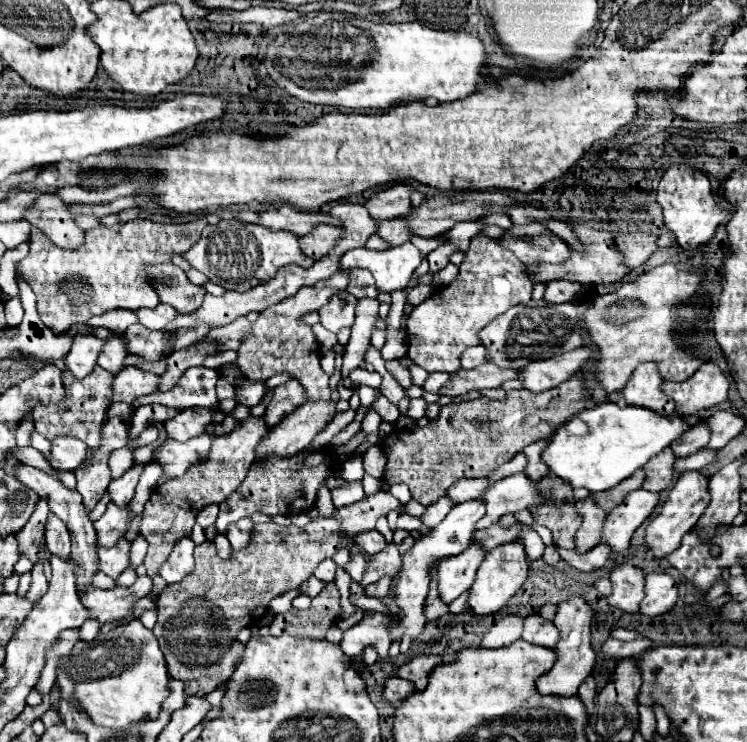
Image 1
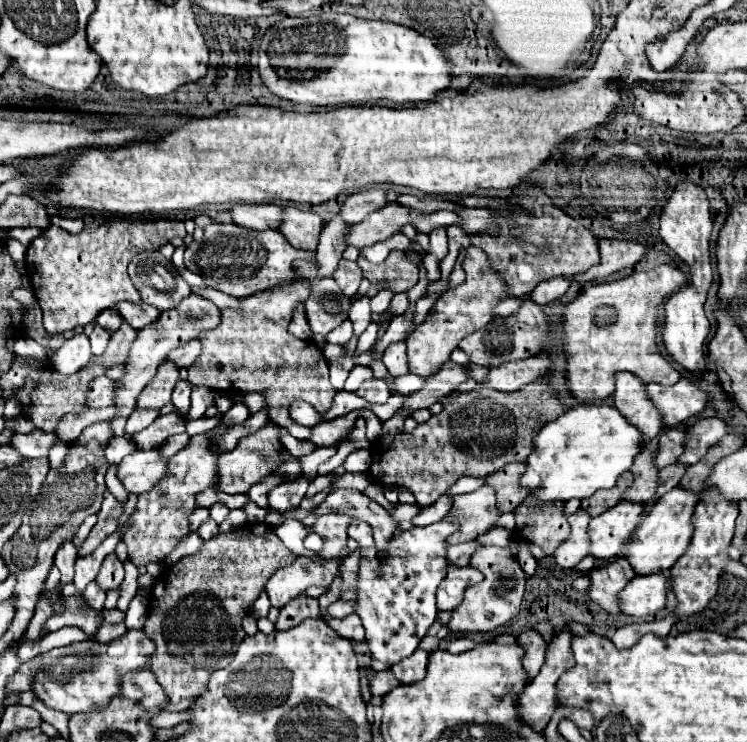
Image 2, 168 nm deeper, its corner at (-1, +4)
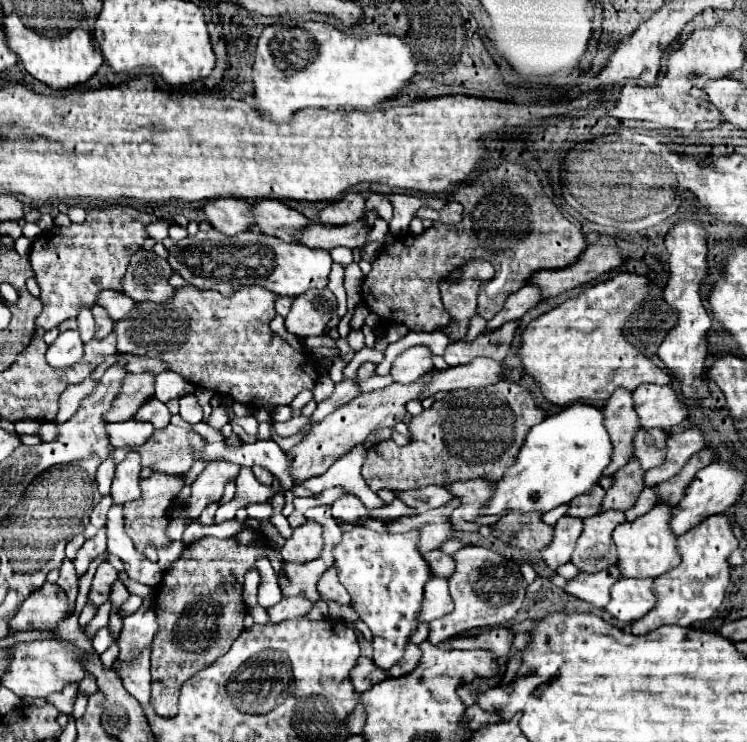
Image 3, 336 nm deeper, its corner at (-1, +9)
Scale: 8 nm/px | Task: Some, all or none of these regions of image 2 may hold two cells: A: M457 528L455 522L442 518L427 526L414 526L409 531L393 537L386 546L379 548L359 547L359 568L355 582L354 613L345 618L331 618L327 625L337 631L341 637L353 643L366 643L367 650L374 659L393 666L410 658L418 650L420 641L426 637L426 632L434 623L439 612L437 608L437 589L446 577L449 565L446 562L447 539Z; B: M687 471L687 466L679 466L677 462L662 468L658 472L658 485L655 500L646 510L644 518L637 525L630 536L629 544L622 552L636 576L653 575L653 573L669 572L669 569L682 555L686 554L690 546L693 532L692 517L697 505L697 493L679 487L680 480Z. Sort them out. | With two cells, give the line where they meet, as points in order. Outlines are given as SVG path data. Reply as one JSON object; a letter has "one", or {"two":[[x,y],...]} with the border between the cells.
{"A":{"two":[[355,612],[361,620],[365,642]]},"B":{"two":[[678,486],[676,485],[656,499]]}}

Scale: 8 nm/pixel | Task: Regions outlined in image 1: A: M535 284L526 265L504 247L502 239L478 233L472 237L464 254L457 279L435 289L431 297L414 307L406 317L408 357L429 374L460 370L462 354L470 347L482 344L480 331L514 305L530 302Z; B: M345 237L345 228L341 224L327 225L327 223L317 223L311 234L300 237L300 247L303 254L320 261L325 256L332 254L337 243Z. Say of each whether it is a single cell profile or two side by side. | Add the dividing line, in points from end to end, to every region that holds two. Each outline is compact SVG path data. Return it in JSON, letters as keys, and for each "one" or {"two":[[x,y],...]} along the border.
{"A":"one","B":"one"}

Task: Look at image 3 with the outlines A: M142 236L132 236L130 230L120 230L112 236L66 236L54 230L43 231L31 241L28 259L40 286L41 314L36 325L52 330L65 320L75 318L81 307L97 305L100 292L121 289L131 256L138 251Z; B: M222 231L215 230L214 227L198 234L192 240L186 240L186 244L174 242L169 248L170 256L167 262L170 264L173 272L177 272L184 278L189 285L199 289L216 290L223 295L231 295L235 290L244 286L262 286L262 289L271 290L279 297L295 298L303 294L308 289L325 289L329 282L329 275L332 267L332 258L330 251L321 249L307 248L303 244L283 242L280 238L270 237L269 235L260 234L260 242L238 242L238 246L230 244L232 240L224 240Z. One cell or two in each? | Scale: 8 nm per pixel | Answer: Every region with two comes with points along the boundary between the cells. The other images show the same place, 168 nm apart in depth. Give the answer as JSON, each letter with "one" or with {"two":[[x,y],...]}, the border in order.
{"A":"one","B":"one"}

